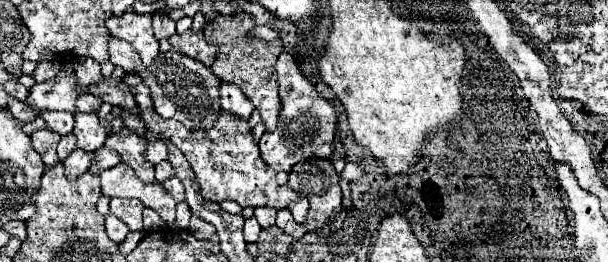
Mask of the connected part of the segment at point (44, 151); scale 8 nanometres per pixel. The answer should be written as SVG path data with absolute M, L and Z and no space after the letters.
M39 130L39 132L33 132L31 134L31 144L35 148L35 152L41 154L43 162L53 168L55 164L59 164L59 156L57 156L57 144L59 144L61 136L51 132L51 130Z

